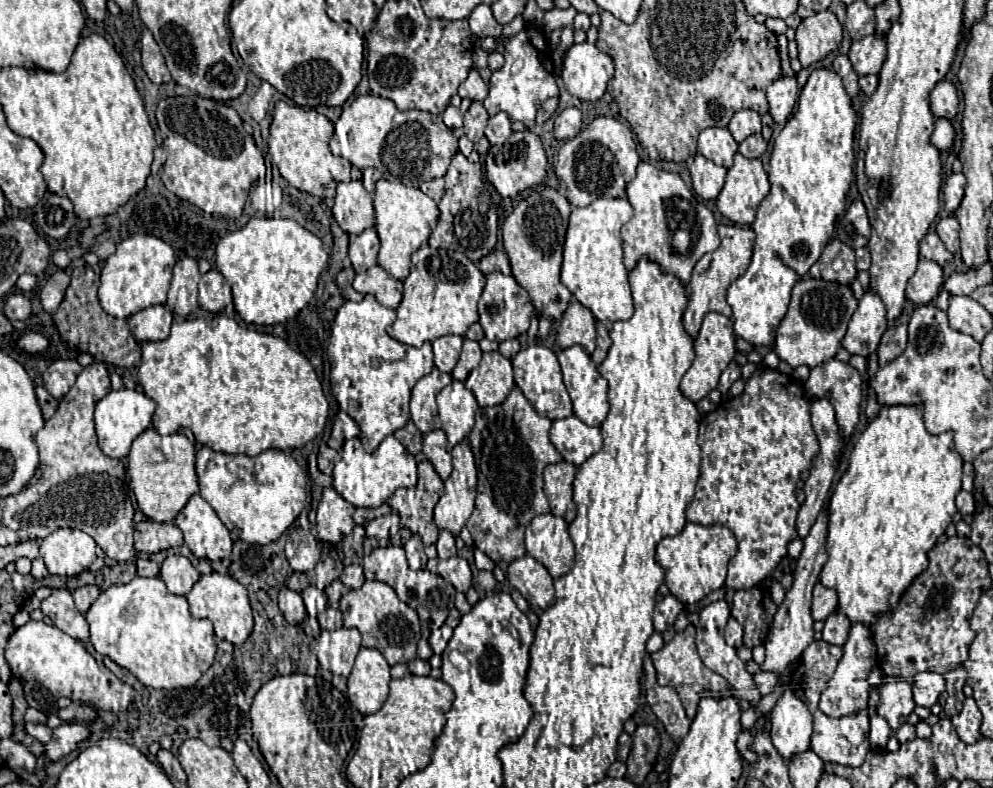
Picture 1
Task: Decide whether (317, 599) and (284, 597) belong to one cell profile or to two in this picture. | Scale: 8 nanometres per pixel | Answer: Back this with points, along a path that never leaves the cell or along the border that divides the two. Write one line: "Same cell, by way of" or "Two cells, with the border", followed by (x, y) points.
Two cells, with the border (301, 594), (307, 611), (307, 615), (309, 617)

